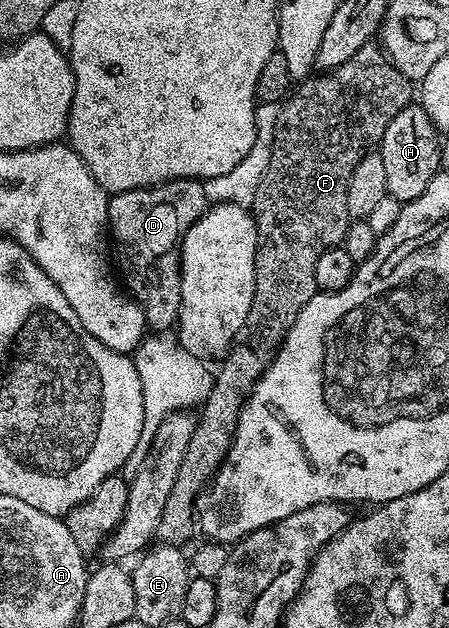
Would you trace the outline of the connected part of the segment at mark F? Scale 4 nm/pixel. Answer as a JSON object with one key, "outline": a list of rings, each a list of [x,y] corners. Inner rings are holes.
{"outline":[[[371,43],[360,47],[360,51],[356,51],[354,55],[346,63],[340,63],[335,69],[329,71],[319,72],[317,75],[311,76],[309,79],[303,80],[302,85],[293,90],[281,102],[278,110],[278,118],[275,123],[275,135],[271,139],[271,157],[266,174],[260,179],[260,187],[254,196],[254,204],[252,206],[252,216],[254,219],[254,226],[258,232],[258,250],[256,251],[256,259],[254,260],[254,294],[252,295],[252,307],[248,311],[248,319],[244,319],[244,327],[240,327],[240,331],[236,335],[236,339],[230,344],[230,351],[225,357],[221,358],[220,364],[222,365],[213,374],[213,385],[210,394],[207,395],[206,400],[200,406],[200,412],[197,414],[197,423],[195,431],[192,433],[192,439],[188,443],[188,449],[184,452],[184,463],[180,463],[180,472],[176,474],[176,483],[172,486],[172,492],[168,495],[168,503],[164,503],[164,511],[160,514],[160,523],[156,537],[159,542],[167,545],[177,545],[179,547],[185,546],[185,541],[193,535],[194,529],[196,533],[196,510],[198,507],[198,496],[204,492],[209,486],[210,480],[213,479],[214,474],[217,473],[218,468],[222,465],[222,461],[228,455],[230,444],[234,438],[236,431],[236,423],[240,411],[244,407],[244,403],[250,400],[250,392],[254,389],[254,384],[264,375],[264,371],[274,362],[274,356],[277,355],[278,349],[284,343],[284,339],[288,335],[288,331],[292,327],[292,323],[296,319],[296,315],[304,307],[304,303],[308,303],[308,299],[312,299],[314,294],[319,292],[318,284],[316,283],[316,259],[320,259],[320,255],[326,249],[332,249],[341,246],[344,235],[348,231],[351,223],[350,212],[348,211],[348,179],[352,179],[352,171],[356,171],[356,163],[360,163],[360,159],[365,153],[371,152],[381,142],[384,131],[388,127],[388,123],[392,119],[396,119],[396,115],[402,110],[405,105],[411,104],[412,97],[410,97],[410,89],[412,89],[411,82],[406,80],[406,77],[395,65],[391,65],[385,52],[377,44]]]}

